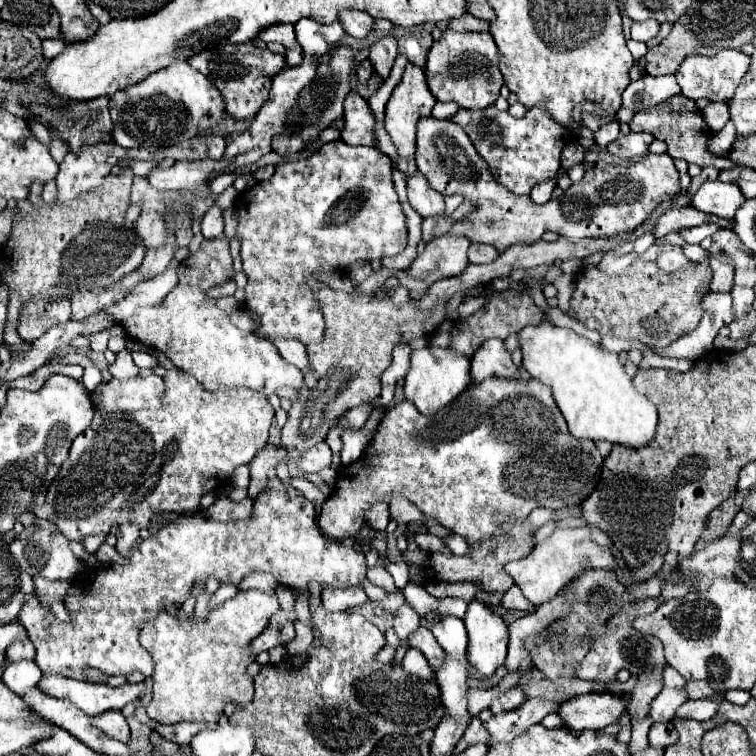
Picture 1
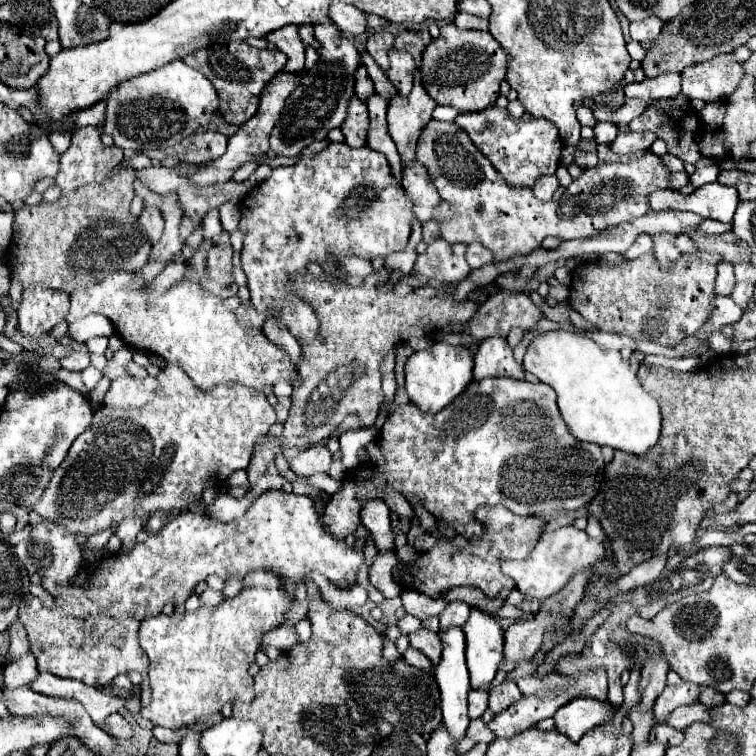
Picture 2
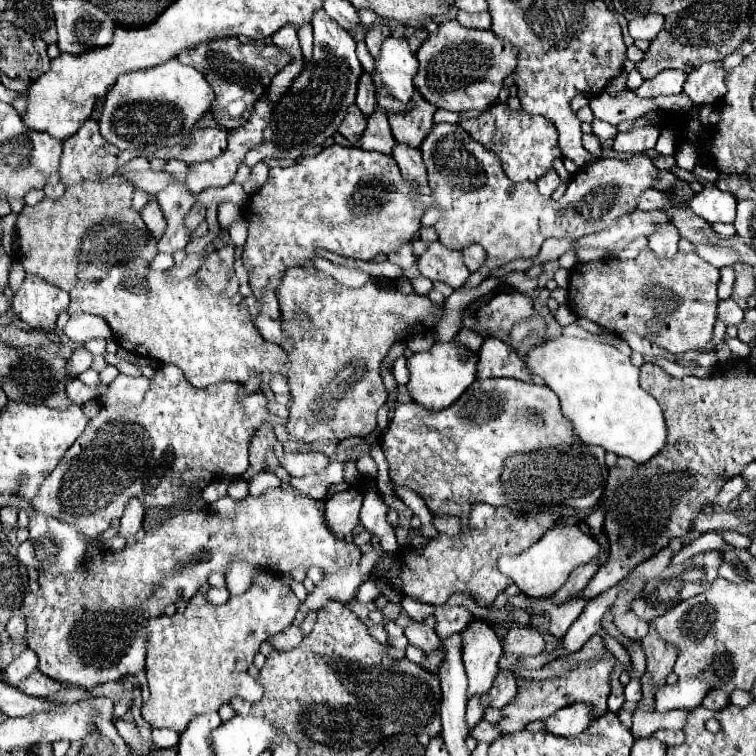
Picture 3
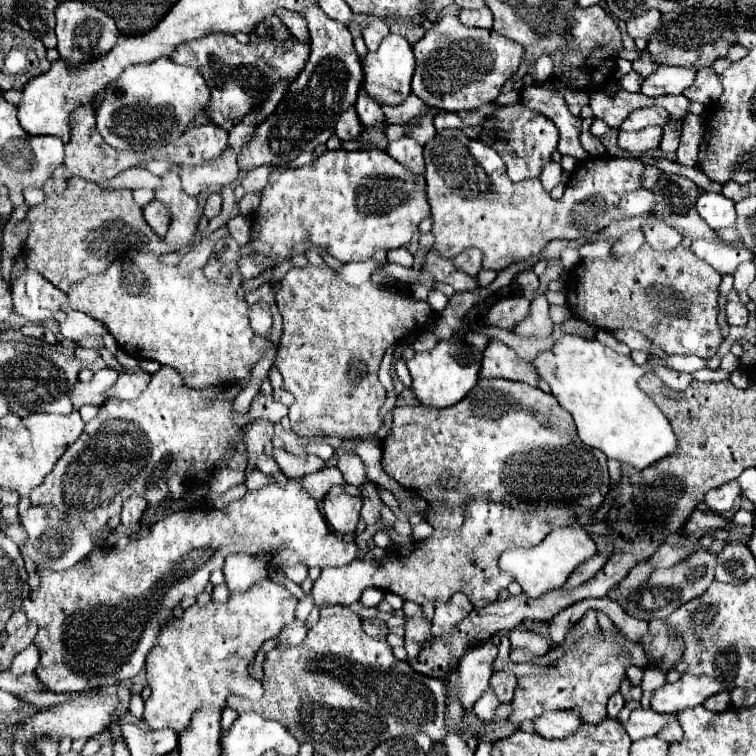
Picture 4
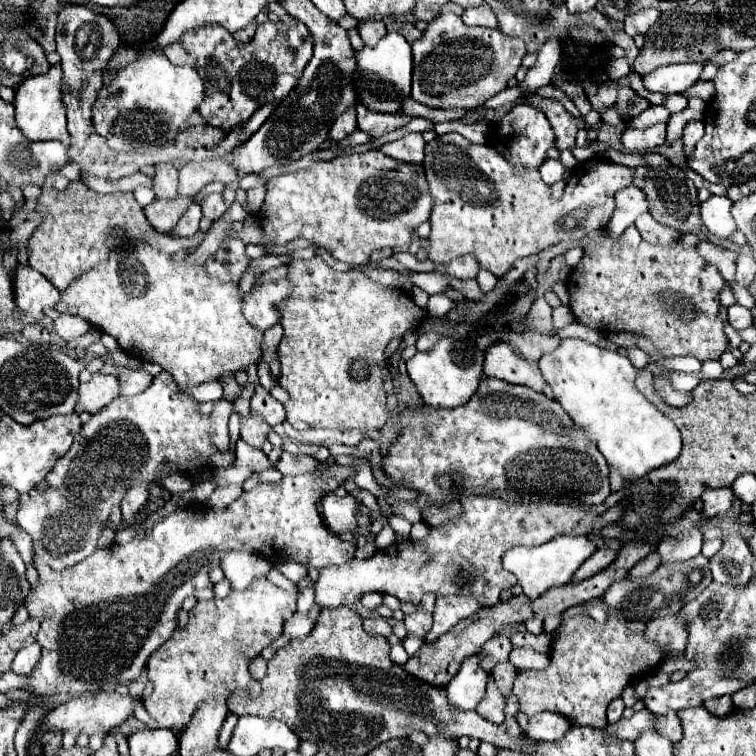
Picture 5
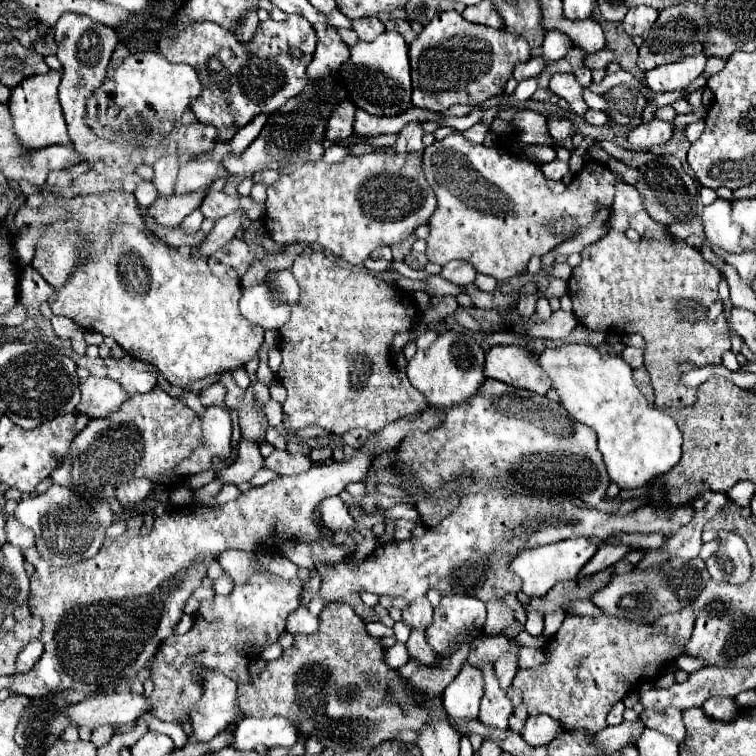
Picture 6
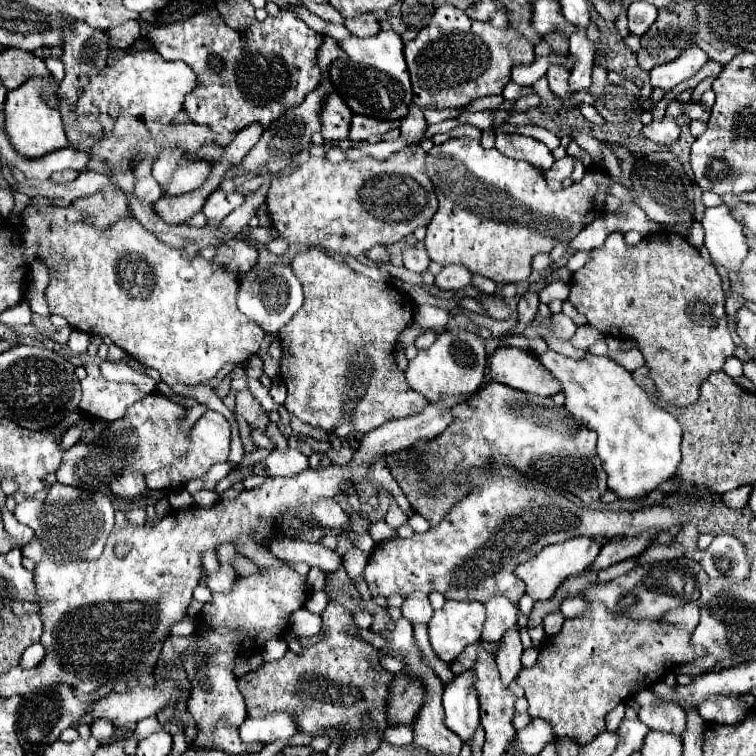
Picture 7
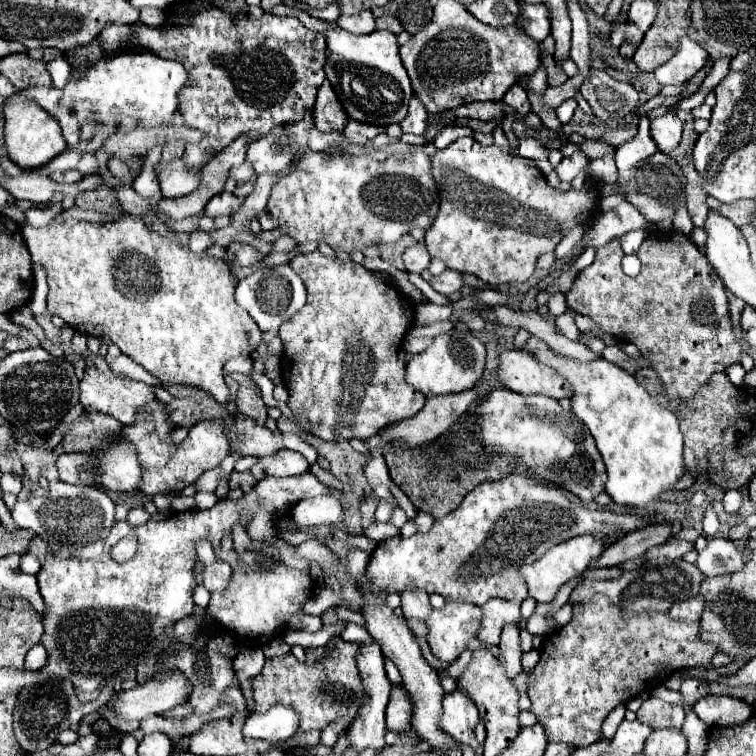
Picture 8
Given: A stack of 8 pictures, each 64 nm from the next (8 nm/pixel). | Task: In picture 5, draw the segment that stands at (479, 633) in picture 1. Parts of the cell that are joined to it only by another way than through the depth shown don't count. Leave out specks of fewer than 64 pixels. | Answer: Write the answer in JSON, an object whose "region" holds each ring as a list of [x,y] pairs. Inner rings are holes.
{"region":[[[476,656],[466,658],[460,666],[460,672],[446,686],[448,704],[458,712],[476,710],[478,702],[484,698],[488,672],[484,672],[478,662],[480,660]]]}

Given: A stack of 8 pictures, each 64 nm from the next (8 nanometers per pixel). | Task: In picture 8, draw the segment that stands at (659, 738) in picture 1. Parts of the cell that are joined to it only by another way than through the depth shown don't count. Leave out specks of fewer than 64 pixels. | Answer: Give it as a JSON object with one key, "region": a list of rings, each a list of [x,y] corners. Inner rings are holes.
{"region":[[[654,696],[644,700],[636,714],[638,714],[638,720],[642,724],[648,724],[650,728],[670,728],[670,726],[680,728],[684,722],[682,706],[674,706],[670,702],[654,698]]]}

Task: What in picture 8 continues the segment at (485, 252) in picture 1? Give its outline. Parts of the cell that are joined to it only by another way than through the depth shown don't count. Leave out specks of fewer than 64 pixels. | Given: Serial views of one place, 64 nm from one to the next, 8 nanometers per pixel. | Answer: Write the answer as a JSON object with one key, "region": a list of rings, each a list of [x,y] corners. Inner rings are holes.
{"region":[[[444,270],[440,276],[434,276],[430,280],[430,286],[440,294],[450,296],[452,292],[458,292],[462,288],[462,274],[456,270]]]}

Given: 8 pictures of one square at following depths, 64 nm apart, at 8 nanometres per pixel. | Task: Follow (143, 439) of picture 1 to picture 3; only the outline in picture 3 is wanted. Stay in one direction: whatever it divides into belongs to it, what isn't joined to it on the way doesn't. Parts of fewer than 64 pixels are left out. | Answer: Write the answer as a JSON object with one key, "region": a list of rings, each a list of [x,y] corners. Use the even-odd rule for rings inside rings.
{"region":[[[162,364],[152,378],[150,390],[148,386],[150,380],[146,376],[126,374],[120,374],[108,386],[106,396],[100,398],[105,402],[105,406],[101,406],[98,416],[88,422],[86,432],[78,436],[78,440],[66,450],[60,464],[44,480],[38,490],[38,496],[34,498],[34,510],[74,524],[80,532],[84,532],[86,538],[96,538],[110,526],[112,520],[122,516],[130,498],[142,500],[146,510],[170,508],[182,502],[184,498],[192,496],[194,492],[202,492],[202,488],[208,486],[220,474],[244,474],[248,468],[248,442],[252,434],[262,422],[276,424],[280,420],[268,414],[266,398],[262,392],[238,400],[238,394],[242,394],[244,386],[236,382],[222,382],[198,390],[184,378],[182,370],[174,364]]]}

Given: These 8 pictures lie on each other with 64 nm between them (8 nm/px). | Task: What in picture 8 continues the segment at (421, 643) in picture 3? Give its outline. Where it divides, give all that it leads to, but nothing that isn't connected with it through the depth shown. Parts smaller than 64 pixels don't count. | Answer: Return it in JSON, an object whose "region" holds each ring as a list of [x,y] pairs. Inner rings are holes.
{"region":[[[414,588],[414,590],[404,590],[400,592],[402,598],[402,610],[404,610],[404,618],[418,618],[424,620],[430,614],[430,602],[428,602],[428,594],[422,588]]]}

